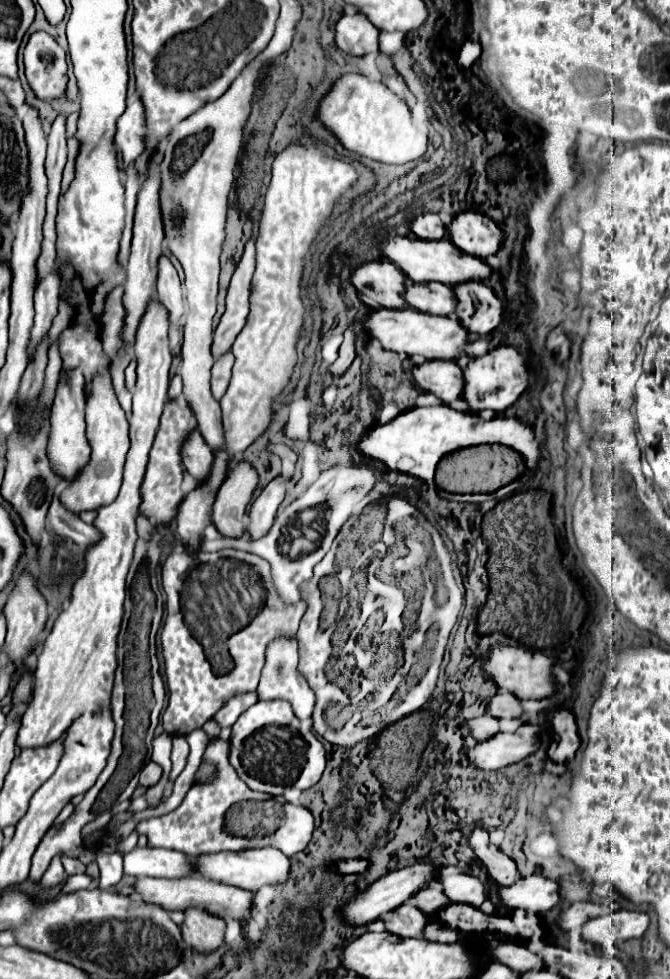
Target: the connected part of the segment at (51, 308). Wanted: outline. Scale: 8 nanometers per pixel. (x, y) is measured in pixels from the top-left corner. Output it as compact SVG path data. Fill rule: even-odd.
M51 272L47 280L43 280L43 284L39 284L39 288L35 290L35 324L31 328L27 344L29 362L35 354L35 348L43 342L45 334L49 332L51 322L57 316L57 306L59 306L59 278L55 272Z

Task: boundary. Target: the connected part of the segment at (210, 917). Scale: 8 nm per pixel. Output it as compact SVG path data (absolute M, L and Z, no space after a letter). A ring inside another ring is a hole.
M187 908L185 922L181 924L183 940L199 952L217 950L223 944L223 928L225 920L203 908Z

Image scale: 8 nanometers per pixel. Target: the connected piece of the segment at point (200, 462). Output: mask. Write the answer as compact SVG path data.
M195 430L181 444L181 458L185 470L197 480L203 482L207 478L207 470L211 468L211 448L203 440L203 436Z

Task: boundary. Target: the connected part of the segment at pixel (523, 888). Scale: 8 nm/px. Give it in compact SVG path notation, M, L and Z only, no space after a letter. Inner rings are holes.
M527 876L511 886L499 886L497 894L503 906L531 912L547 912L561 902L557 896L557 882L543 876Z

